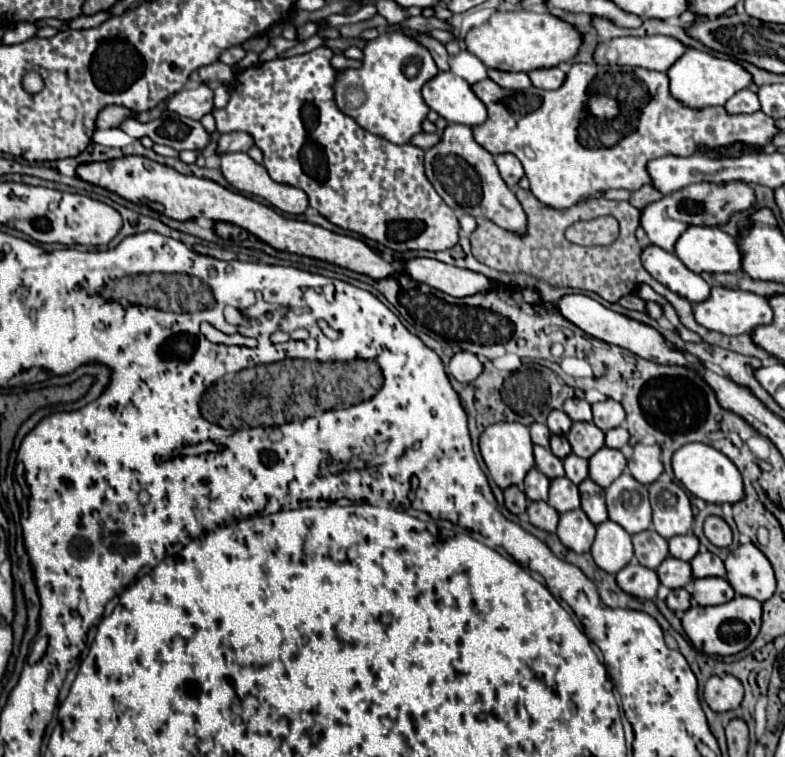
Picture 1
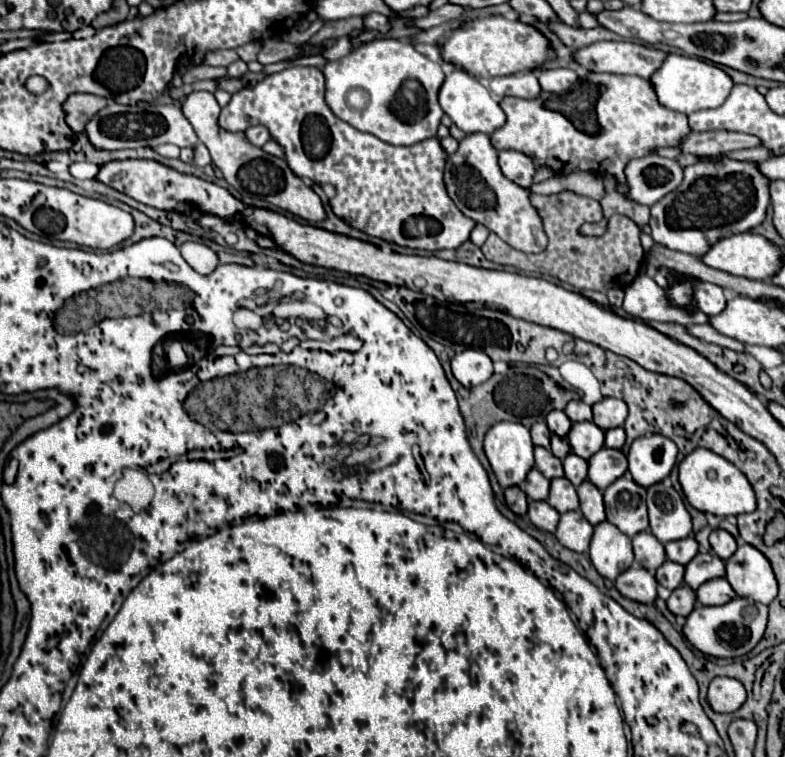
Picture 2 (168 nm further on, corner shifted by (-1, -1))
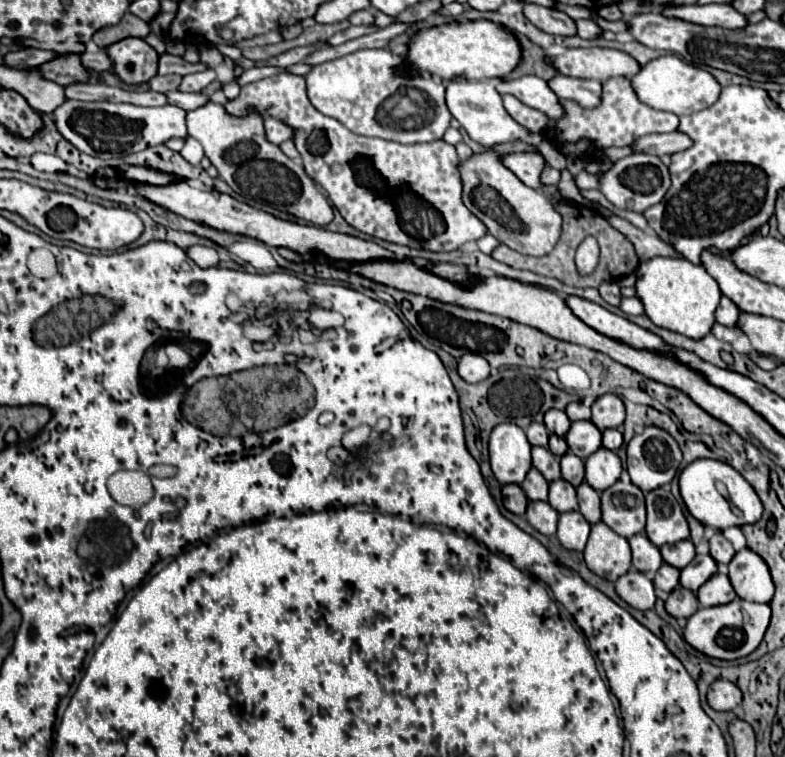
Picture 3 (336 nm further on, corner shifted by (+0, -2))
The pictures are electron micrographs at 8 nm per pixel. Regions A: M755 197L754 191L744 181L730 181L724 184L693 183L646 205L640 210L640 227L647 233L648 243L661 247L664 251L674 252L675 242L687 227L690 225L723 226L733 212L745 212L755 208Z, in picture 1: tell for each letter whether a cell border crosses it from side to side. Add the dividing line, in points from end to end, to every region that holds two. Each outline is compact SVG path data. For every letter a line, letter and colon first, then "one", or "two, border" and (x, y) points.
A: one

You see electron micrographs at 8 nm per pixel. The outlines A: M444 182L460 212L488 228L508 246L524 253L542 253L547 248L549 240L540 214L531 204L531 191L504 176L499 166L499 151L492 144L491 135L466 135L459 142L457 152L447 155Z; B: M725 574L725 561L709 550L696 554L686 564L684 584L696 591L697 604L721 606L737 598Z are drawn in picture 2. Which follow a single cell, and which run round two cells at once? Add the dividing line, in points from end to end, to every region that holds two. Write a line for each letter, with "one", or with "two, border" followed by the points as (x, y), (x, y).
A: one
B: two, border (724, 577), (720, 576), (709, 579), (696, 590)

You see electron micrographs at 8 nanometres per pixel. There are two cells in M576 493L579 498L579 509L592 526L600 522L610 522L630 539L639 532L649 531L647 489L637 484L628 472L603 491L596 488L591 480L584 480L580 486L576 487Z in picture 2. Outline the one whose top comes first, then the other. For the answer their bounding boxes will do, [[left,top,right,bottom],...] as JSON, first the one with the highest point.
[[603,472,649,539],[576,479,606,526]]

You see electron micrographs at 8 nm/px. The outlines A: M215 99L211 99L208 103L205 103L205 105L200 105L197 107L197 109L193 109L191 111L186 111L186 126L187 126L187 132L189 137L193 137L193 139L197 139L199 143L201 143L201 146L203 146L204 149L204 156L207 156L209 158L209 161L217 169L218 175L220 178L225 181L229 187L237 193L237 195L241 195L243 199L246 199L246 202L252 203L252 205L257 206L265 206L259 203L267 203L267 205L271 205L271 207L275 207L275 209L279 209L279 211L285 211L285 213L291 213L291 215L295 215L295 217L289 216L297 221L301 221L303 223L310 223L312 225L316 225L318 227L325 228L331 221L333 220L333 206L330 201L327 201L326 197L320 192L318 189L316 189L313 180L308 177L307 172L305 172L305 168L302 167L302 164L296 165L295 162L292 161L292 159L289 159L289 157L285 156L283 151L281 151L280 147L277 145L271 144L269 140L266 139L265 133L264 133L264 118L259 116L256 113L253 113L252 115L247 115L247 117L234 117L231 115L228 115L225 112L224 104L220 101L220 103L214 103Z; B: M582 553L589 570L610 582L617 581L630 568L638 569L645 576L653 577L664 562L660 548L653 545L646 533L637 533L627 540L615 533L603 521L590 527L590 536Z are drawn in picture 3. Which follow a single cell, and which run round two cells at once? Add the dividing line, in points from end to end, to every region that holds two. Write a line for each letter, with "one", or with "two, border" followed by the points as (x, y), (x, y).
A: one
B: two, border (628, 540), (631, 554), (632, 567)

